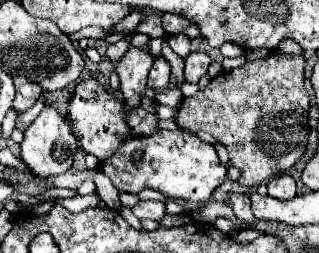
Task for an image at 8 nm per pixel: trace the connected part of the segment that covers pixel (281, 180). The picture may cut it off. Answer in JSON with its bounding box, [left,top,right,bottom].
[268,174,296,200]

